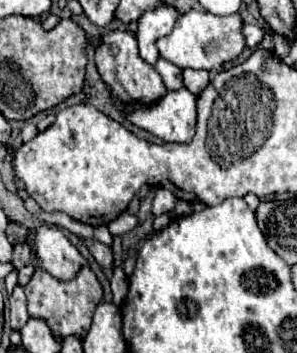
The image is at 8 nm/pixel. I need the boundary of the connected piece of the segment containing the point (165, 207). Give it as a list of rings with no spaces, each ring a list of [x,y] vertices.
[[[157,189],[155,193],[155,199],[153,199],[153,215],[159,217],[161,213],[167,213],[167,211],[173,211],[175,209],[175,203],[177,203],[177,197],[169,191],[169,189]]]

